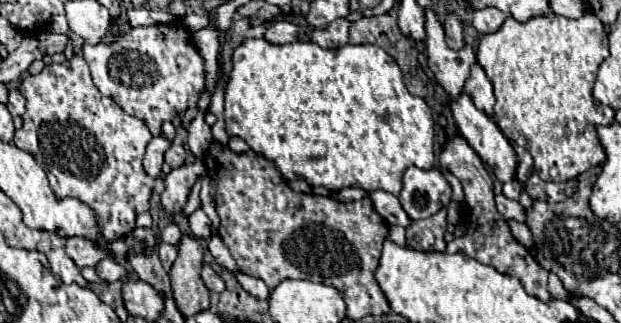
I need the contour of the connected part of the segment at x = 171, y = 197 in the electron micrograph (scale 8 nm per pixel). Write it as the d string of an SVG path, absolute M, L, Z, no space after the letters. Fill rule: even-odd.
M195 159L193 163L187 163L187 165L181 165L181 167L173 169L165 177L165 191L161 193L163 211L167 215L181 213L181 209L187 203L187 197L189 197L189 191L193 187L195 179L199 175L205 175L205 173L207 173L207 169L205 169L201 159Z

